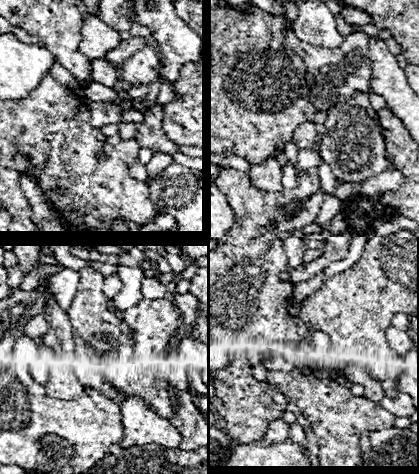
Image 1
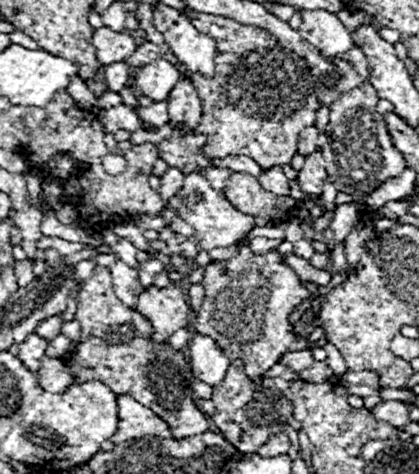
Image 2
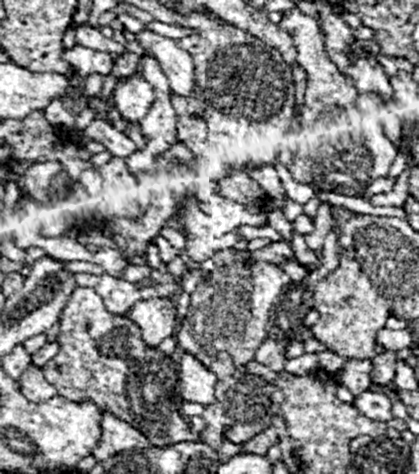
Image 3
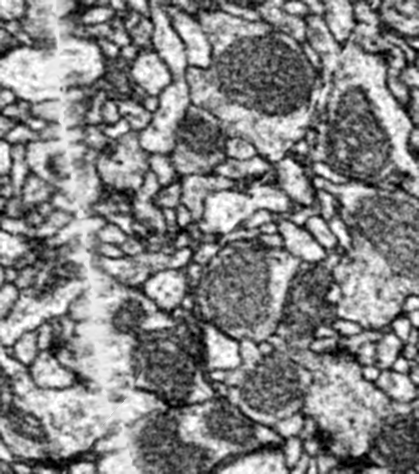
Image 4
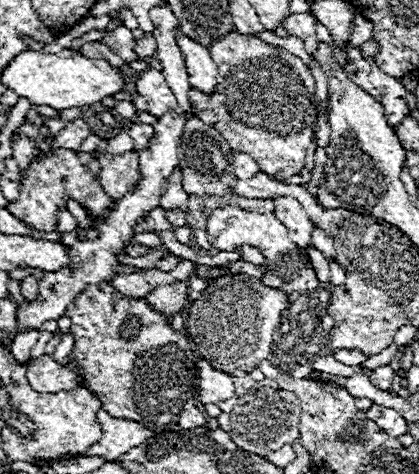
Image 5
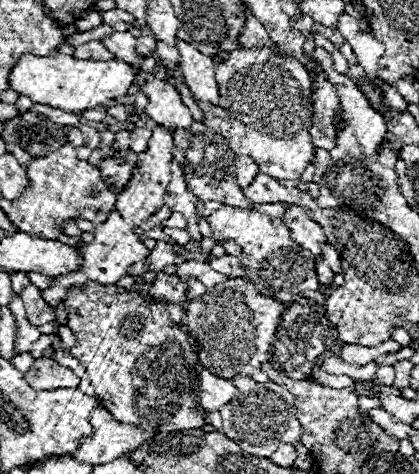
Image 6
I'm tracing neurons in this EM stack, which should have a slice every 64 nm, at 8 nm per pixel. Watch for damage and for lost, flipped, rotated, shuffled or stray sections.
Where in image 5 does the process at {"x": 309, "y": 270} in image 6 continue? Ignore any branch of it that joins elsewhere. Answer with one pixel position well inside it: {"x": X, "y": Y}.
{"x": 287, "y": 266}

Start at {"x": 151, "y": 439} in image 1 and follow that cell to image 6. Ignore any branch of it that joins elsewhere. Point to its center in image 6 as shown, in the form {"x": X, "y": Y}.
{"x": 111, "y": 439}

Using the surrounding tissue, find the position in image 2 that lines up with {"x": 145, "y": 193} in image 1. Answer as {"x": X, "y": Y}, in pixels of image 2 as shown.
{"x": 159, "y": 200}

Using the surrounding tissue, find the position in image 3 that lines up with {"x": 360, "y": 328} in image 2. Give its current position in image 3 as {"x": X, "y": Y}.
{"x": 346, "y": 319}

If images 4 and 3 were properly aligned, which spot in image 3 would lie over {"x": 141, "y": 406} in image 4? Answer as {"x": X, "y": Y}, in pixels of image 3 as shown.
{"x": 119, "y": 443}

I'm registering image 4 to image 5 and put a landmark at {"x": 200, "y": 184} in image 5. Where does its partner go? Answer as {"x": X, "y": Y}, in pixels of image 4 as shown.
{"x": 197, "y": 168}

